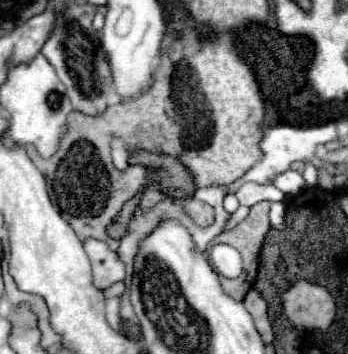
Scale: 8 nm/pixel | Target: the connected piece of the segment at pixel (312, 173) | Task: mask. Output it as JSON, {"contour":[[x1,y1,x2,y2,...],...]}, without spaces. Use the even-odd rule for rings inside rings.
{"contour":[[308,161,306,171,304,171,302,175,304,175,304,181,306,181,306,187,308,187,308,189,318,187,318,169,312,165,312,161]]}

